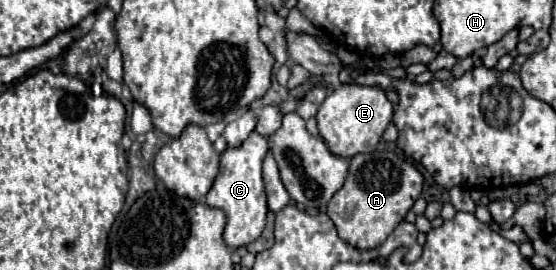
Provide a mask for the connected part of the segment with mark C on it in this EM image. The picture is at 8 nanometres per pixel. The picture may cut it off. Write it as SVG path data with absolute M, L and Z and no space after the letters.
M258 131L250 133L246 141L242 141L238 147L226 147L220 159L220 173L212 189L204 197L206 205L218 207L226 213L228 223L224 229L224 241L234 249L246 247L248 243L258 239L266 223L268 205L266 205L264 181L262 181L262 159L266 151L268 151L268 139L262 137Z

